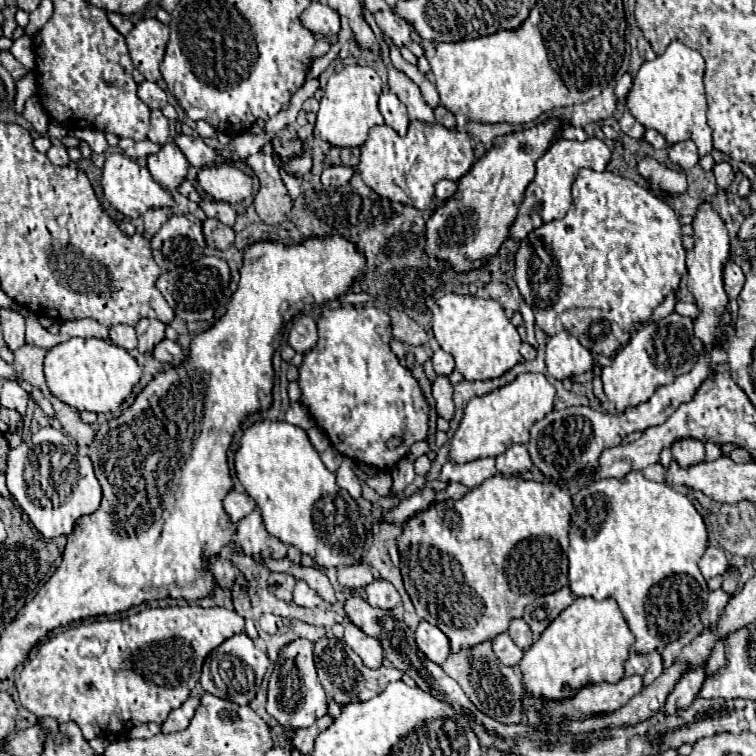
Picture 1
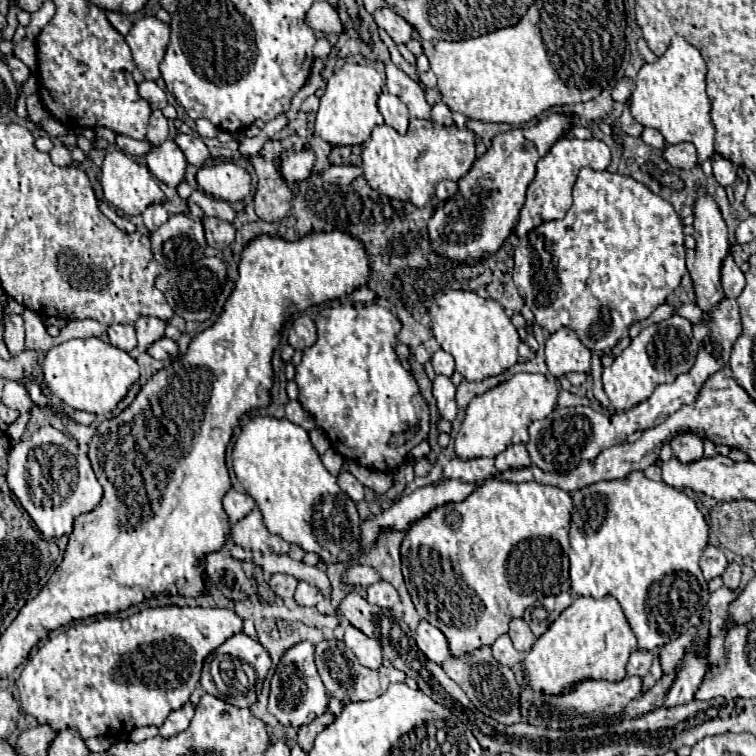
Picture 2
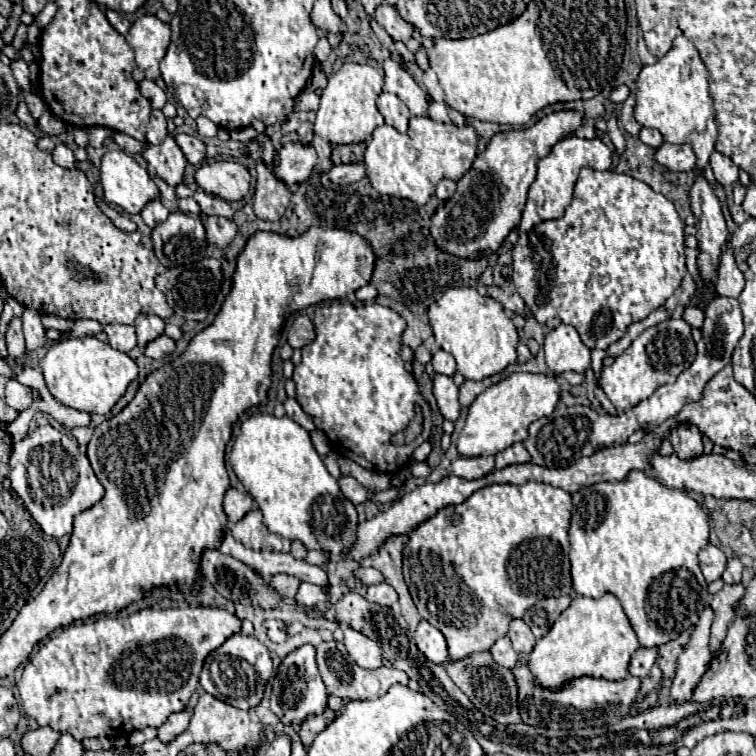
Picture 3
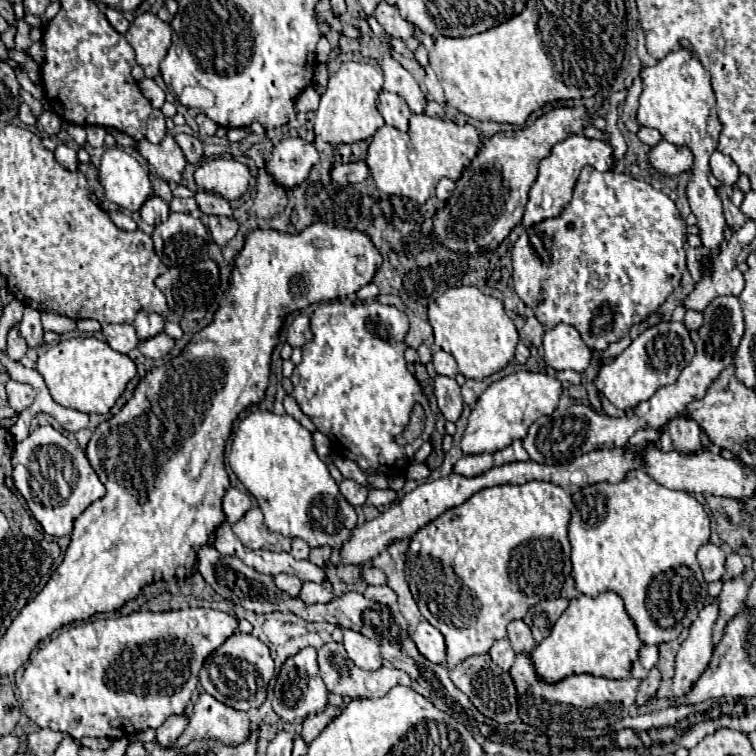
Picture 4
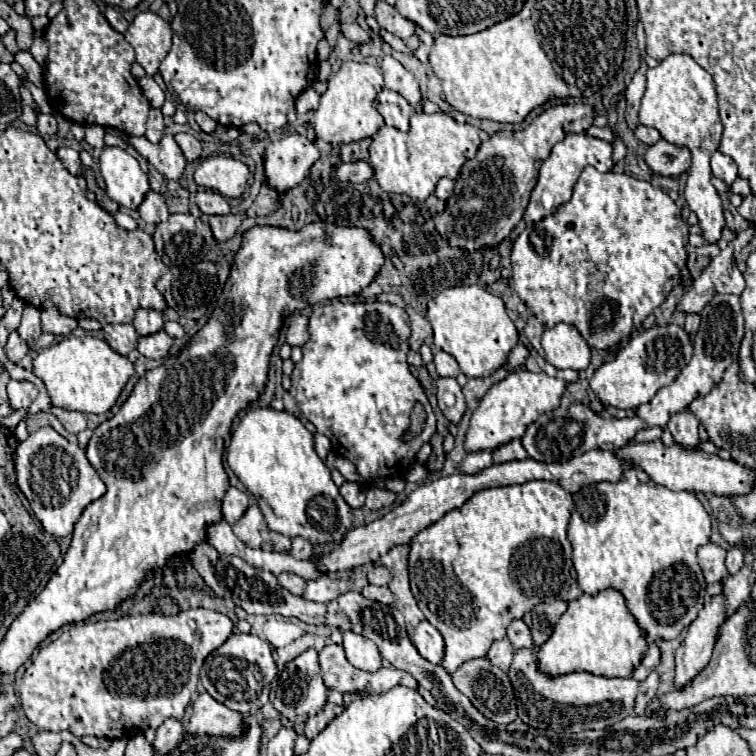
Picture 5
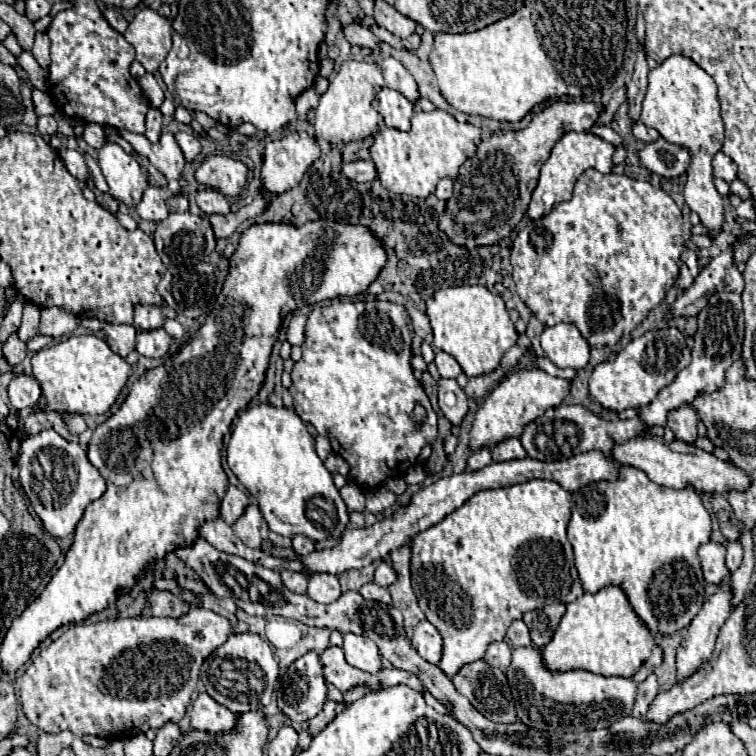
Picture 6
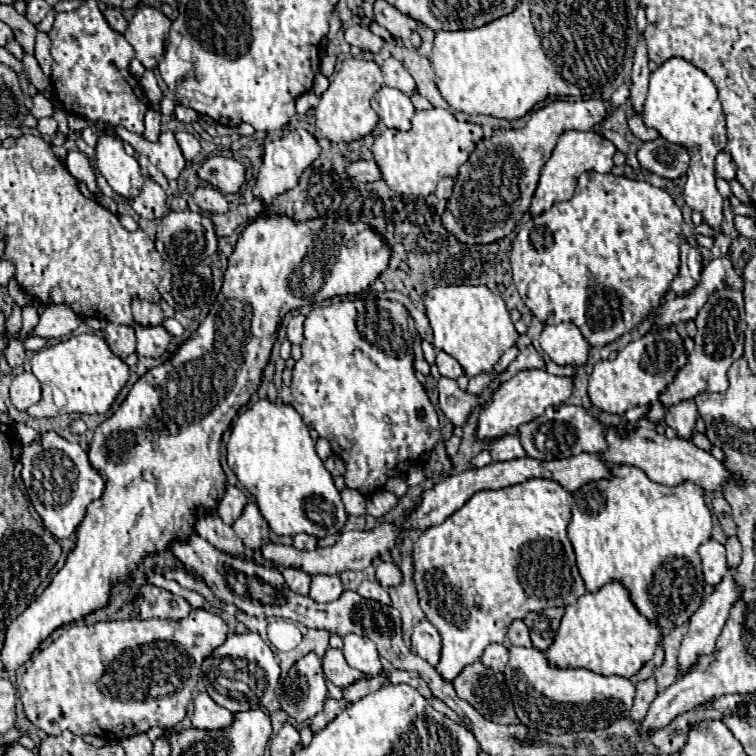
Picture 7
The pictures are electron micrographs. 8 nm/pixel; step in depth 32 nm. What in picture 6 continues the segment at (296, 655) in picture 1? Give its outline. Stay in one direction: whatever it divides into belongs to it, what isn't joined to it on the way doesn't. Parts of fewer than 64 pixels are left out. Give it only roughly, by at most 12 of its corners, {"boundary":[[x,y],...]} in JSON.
{"boundary":[[316,652],[290,664],[278,708],[294,722],[314,718],[326,702]]}

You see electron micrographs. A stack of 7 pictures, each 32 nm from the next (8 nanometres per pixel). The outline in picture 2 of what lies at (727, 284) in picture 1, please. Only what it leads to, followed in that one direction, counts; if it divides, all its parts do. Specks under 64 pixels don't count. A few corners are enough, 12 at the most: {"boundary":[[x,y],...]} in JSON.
{"boundary":[[732,254],[724,258],[720,280],[726,298],[744,290],[744,274]]}

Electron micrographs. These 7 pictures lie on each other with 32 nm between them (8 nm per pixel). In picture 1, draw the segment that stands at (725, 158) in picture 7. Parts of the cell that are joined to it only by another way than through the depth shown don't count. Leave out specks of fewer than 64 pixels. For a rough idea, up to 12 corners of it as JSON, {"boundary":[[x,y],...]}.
{"boundary":[[714,162],[712,170],[718,188],[726,190],[734,180],[728,162]]}

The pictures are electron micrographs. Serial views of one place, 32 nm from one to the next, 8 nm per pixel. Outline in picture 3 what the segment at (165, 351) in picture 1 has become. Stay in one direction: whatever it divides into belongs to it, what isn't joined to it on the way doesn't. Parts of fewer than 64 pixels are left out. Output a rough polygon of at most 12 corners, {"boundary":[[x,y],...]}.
{"boundary":[[166,334],[144,346],[142,354],[160,360],[174,352],[174,340]]}

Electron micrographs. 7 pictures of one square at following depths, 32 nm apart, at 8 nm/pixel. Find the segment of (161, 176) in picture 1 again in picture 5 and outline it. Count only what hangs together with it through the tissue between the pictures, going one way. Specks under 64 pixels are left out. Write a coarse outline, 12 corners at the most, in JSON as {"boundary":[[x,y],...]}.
{"boundary":[[172,134],[160,144],[126,136],[166,180],[178,180],[186,158]]}

